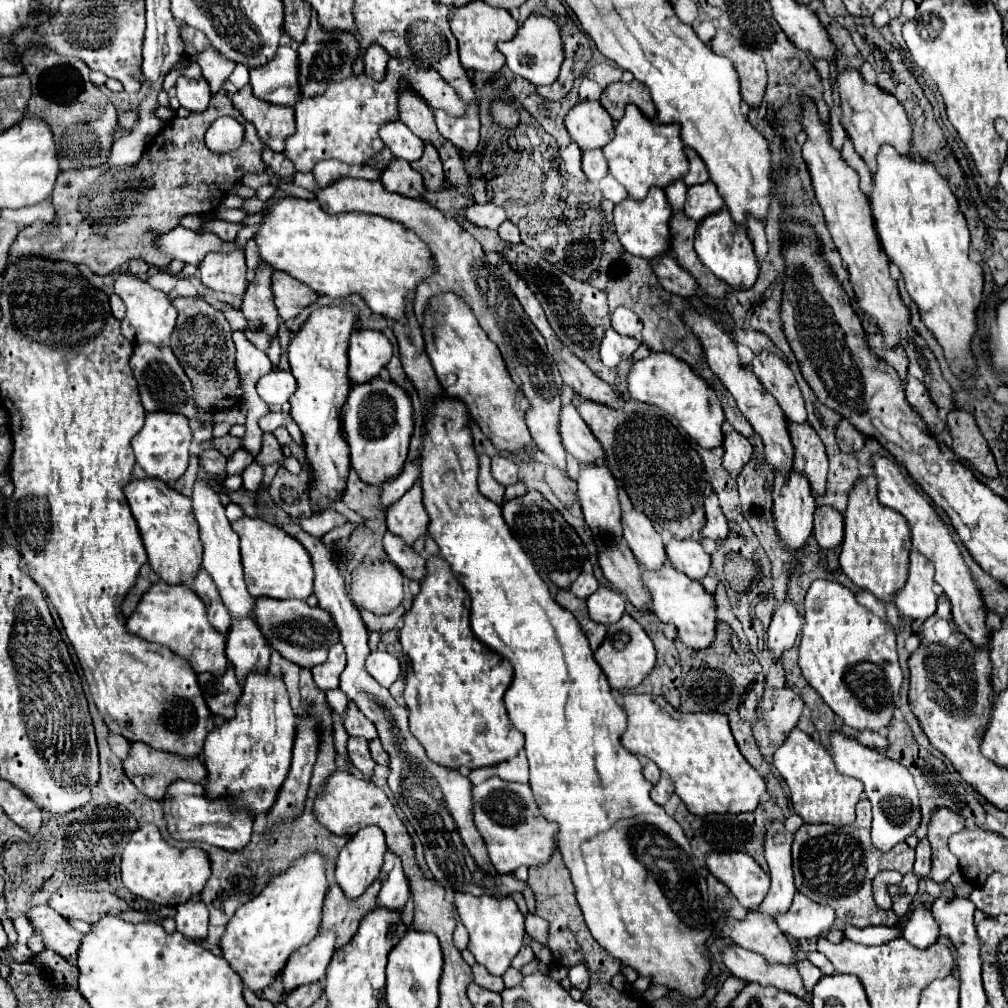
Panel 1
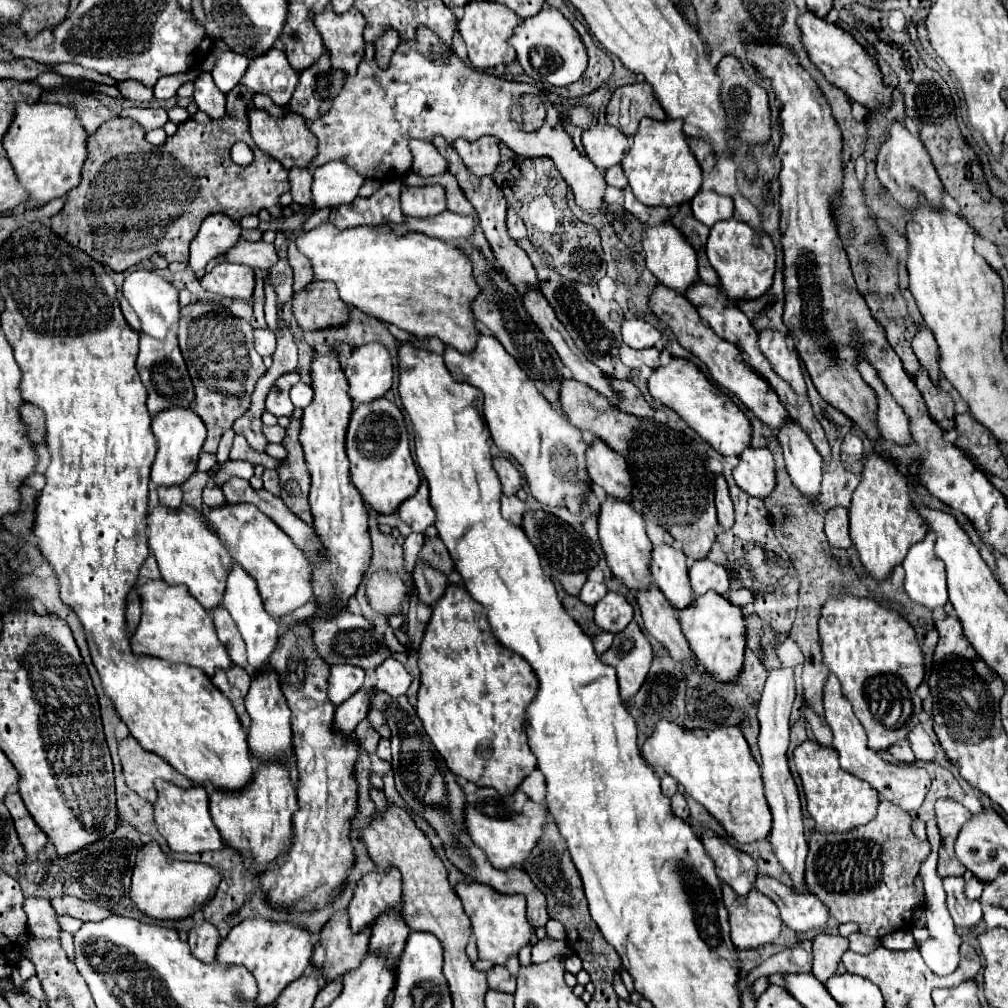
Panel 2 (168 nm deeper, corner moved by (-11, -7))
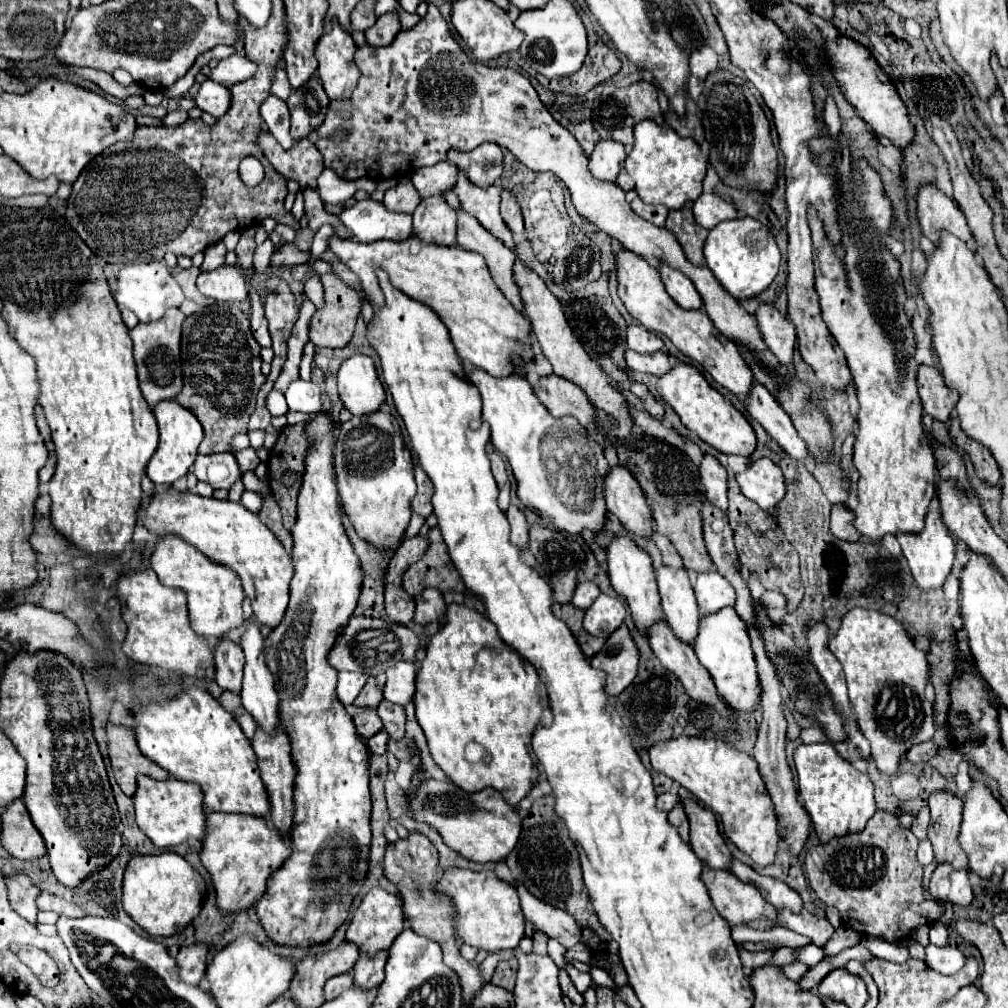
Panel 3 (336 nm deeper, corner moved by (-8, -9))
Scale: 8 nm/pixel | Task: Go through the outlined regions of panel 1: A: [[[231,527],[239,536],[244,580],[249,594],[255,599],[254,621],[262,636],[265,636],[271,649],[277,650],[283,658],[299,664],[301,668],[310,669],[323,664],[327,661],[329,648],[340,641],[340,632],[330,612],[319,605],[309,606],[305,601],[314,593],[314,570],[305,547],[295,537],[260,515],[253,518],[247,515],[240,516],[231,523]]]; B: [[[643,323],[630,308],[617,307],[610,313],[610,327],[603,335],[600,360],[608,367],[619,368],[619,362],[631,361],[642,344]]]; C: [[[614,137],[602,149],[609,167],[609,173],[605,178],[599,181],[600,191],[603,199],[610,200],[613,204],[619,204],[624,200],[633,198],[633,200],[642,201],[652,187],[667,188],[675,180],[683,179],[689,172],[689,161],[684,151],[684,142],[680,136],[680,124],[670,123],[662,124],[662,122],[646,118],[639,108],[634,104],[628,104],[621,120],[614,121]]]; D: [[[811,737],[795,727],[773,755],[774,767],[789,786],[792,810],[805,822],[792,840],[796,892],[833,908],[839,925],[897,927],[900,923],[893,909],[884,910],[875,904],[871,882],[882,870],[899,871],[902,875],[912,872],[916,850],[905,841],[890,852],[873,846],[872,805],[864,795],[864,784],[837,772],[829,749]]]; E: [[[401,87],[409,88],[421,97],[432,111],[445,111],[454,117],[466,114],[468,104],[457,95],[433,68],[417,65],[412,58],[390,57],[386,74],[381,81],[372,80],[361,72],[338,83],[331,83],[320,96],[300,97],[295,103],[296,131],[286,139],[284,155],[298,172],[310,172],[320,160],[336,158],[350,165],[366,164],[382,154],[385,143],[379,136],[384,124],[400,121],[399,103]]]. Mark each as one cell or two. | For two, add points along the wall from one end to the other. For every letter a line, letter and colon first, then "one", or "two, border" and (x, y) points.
A: two, border (255, 599), (264, 596), (277, 599), (295, 598), (304, 600)
B: two, border (610, 327), (622, 335), (640, 339)
C: two, border (609, 173), (624, 188), (628, 196)
D: two, border (864, 795), (855, 804), (855, 818), (850, 824), (837, 826), (823, 822), (805, 823)
E: one

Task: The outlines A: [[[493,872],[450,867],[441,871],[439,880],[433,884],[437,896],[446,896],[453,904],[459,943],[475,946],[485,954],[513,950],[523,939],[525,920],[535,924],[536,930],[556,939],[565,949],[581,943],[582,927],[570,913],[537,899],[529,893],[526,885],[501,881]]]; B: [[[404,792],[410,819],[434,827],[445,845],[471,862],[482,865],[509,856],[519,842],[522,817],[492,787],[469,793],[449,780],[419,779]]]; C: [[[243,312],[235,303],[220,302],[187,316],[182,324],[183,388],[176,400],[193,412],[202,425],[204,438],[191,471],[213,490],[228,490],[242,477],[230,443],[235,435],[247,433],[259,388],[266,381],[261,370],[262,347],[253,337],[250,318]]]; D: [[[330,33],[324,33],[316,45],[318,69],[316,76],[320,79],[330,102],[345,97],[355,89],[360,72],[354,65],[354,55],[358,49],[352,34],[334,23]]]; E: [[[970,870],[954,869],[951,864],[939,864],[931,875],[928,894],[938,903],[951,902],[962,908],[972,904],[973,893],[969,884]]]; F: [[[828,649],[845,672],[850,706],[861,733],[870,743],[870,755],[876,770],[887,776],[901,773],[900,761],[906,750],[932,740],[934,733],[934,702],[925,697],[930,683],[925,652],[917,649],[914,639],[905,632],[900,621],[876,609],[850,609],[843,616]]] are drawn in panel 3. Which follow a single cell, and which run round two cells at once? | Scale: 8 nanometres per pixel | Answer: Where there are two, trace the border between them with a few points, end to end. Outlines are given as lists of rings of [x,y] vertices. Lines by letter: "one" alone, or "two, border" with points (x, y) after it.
A: two, border (516, 885), (519, 905), (524, 920)
B: one
C: two, border (229, 452), (221, 451), (198, 454)
D: one
E: one
F: one

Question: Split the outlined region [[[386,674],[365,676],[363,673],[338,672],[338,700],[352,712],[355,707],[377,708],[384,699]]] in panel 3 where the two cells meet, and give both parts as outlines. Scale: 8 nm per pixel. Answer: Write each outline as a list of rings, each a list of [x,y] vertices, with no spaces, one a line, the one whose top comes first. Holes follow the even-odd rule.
[[[340,671],[338,672],[337,696],[338,700],[346,707],[348,712],[355,708],[354,701],[361,689],[367,683],[368,676],[363,673]]]
[[[386,674],[368,676],[367,683],[361,689],[357,699],[354,701],[355,707],[377,708],[381,700],[384,699]]]

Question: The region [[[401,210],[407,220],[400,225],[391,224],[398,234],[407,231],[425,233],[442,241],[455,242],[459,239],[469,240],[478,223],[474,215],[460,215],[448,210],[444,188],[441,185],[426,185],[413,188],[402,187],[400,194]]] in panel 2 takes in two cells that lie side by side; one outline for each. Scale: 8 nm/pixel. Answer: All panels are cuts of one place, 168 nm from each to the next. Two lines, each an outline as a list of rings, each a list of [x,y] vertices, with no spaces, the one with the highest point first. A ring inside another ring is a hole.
[[[436,184],[402,187],[400,203],[404,215],[413,218],[433,217],[447,209],[444,188]]]
[[[444,210],[439,215],[427,218],[407,217],[407,220],[400,225],[391,224],[398,234],[407,231],[425,233],[430,237],[442,241],[455,242],[459,239],[469,240],[478,223],[474,215],[460,215],[453,211]]]

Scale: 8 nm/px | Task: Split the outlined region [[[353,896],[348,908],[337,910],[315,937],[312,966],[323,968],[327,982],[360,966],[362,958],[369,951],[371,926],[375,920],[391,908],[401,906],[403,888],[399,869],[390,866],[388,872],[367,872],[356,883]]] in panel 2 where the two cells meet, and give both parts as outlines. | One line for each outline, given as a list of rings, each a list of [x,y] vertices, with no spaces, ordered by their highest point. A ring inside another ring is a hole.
[[[389,867],[388,872],[374,870],[367,872],[355,885],[354,897],[351,897],[350,905],[348,905],[348,914],[350,922],[350,930],[358,933],[365,927],[373,926],[373,923],[379,916],[385,914],[386,911],[401,906],[403,899],[402,876],[399,869]]]
[[[337,910],[324,925],[324,928],[317,932],[312,954],[312,966],[323,968],[324,978],[326,978],[327,982],[341,977],[346,972],[353,971],[353,969],[357,969],[360,966],[362,958],[368,954],[370,938],[371,926],[365,927],[358,933],[352,932],[350,930],[348,910]]]

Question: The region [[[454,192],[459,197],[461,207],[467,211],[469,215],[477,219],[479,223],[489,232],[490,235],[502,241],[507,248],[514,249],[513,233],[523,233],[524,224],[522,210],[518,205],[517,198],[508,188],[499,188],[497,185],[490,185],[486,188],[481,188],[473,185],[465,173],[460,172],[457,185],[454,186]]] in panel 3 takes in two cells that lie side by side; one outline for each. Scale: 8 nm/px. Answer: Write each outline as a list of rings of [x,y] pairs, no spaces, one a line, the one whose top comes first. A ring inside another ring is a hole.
[[[460,172],[454,192],[459,197],[460,208],[477,219],[484,229],[502,241],[505,247],[515,248],[512,233],[500,213],[502,188],[494,184],[486,188],[477,187],[467,179],[465,173]]]
[[[502,187],[502,195],[500,201],[500,213],[503,222],[507,224],[511,233],[523,233],[524,224],[522,210],[518,205],[517,198],[508,188]]]

